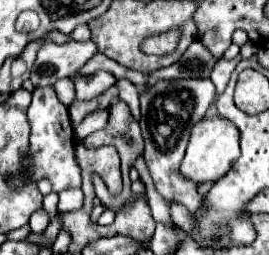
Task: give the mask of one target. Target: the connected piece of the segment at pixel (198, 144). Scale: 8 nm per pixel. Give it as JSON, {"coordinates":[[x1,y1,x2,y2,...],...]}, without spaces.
{"coordinates":[[206,115,202,121,198,121,198,125,194,125,190,133,186,157,182,161,182,175,198,183,218,181,238,159,240,153,238,141,240,141,240,133,234,123,224,121,224,117,220,115]]}

